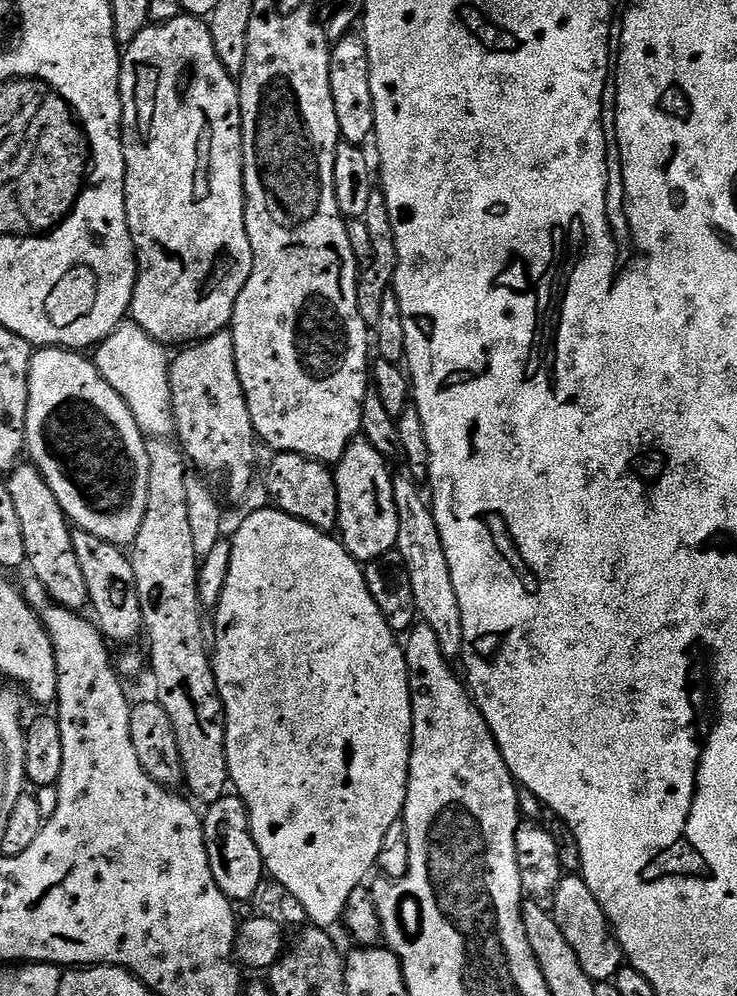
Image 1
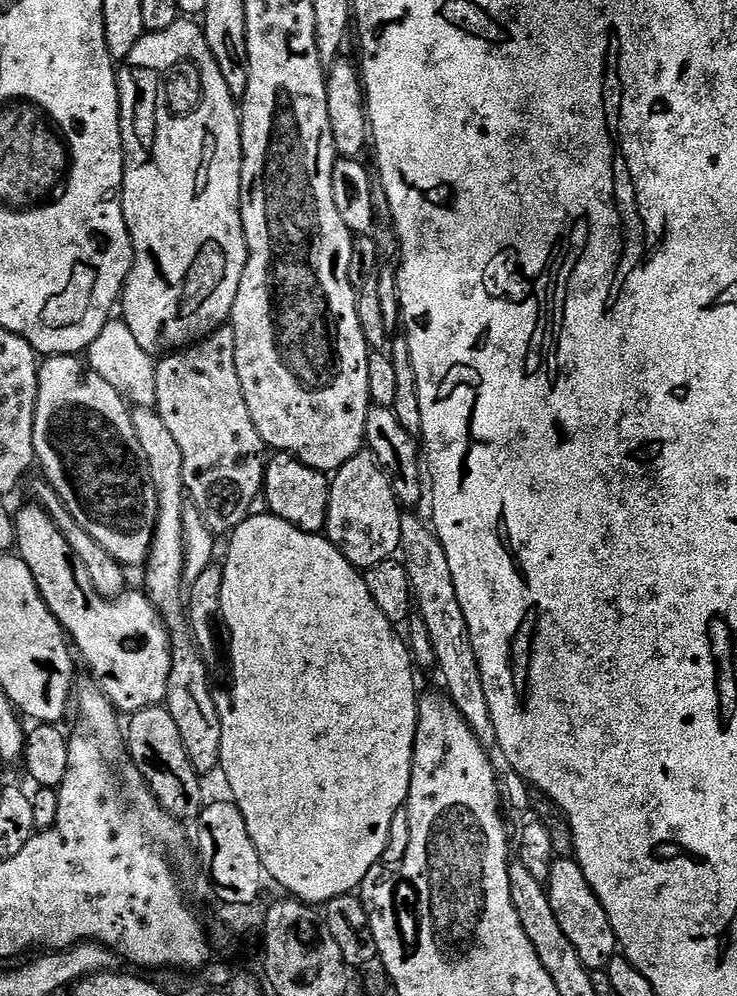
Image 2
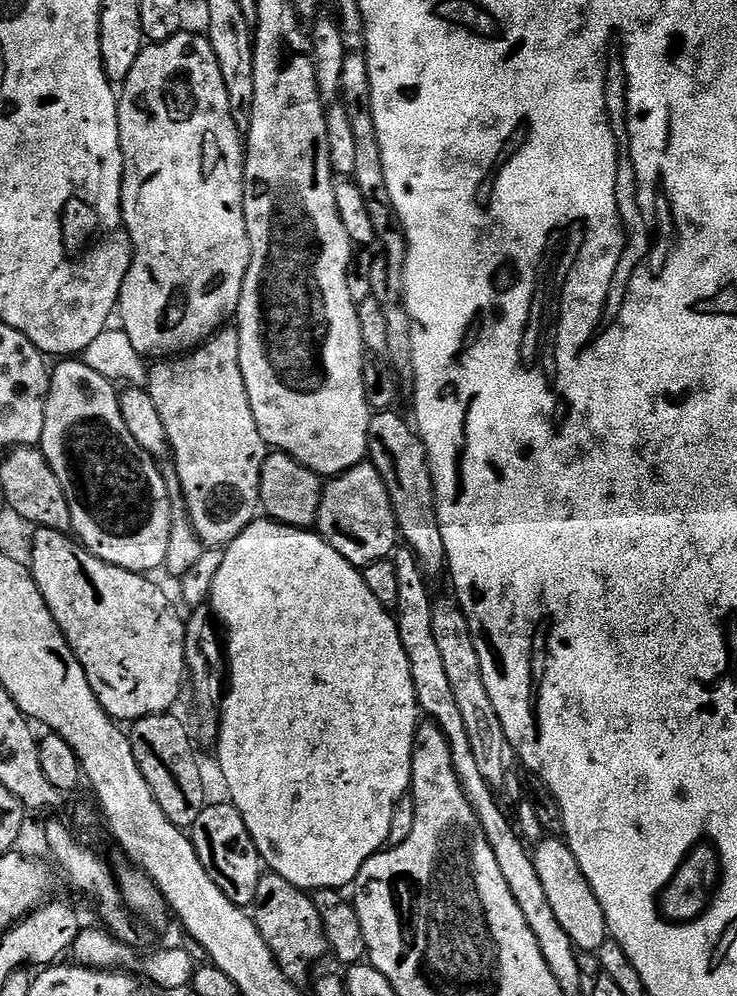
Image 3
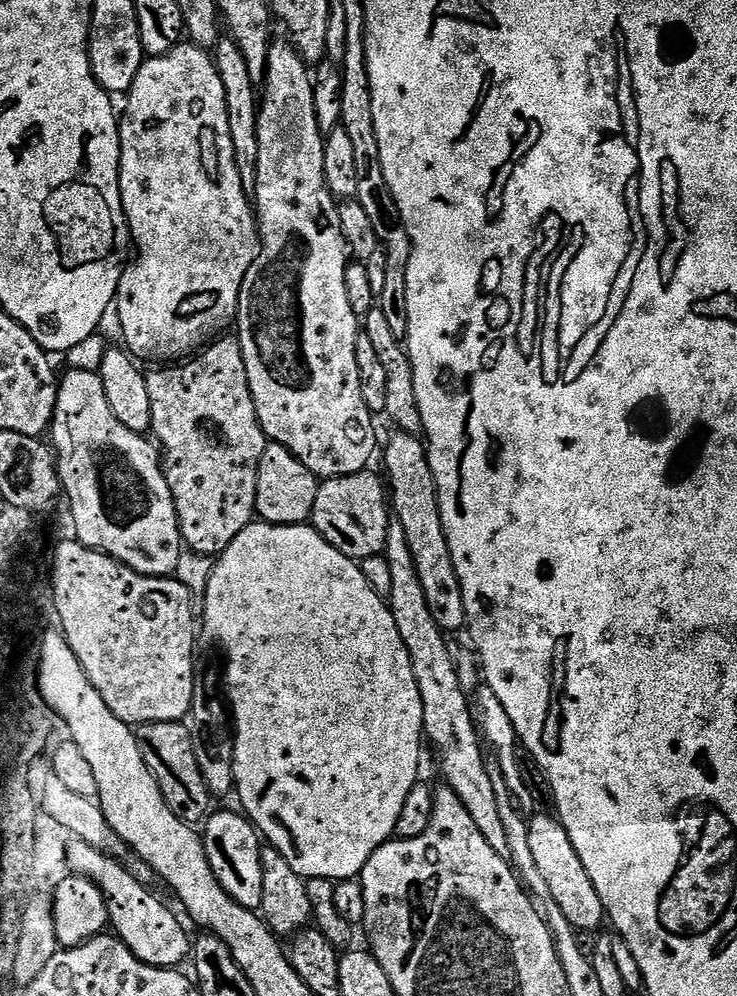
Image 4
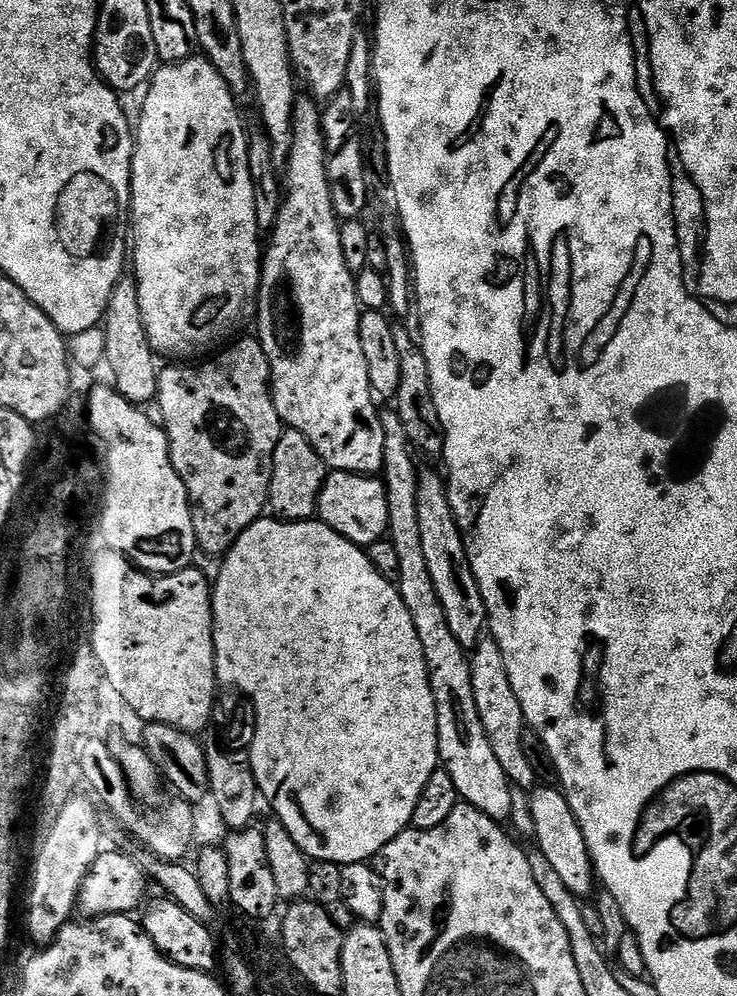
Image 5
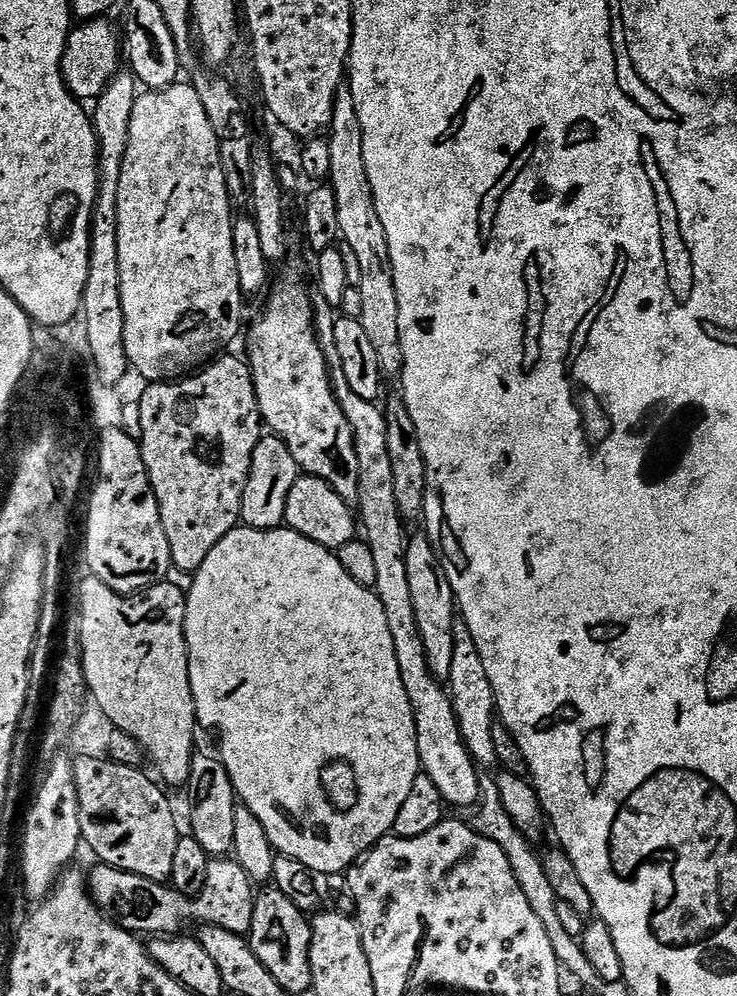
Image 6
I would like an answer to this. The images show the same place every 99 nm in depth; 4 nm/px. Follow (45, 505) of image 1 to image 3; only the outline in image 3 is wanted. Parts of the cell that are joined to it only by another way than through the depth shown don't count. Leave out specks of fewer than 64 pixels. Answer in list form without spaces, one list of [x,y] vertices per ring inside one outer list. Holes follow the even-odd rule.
[[[36,528],[32,533],[32,564],[30,567],[32,578],[46,600],[50,613],[57,620],[62,634],[68,640],[69,646],[82,664],[86,678],[93,688],[94,694],[101,707],[105,709],[109,716],[117,722],[135,722],[147,716],[159,716],[172,710],[176,704],[176,699],[180,696],[180,691],[186,688],[186,665],[184,663],[184,625],[185,617],[180,617],[178,609],[172,605],[172,600],[152,581],[147,575],[131,572],[125,568],[119,568],[113,564],[108,564],[102,558],[98,558],[94,553],[89,552],[83,544],[77,542],[67,532],[55,532],[49,528]]]

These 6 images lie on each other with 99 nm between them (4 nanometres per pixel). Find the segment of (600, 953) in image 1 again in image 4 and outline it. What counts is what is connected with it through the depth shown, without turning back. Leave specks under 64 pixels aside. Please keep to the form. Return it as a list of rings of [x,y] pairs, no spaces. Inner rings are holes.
[[[536,814],[527,823],[534,866],[538,866],[543,880],[550,886],[562,914],[577,933],[595,933],[600,928],[599,924],[605,923],[606,913],[602,898],[598,898],[598,890],[594,890],[594,882],[590,882],[590,874],[586,874],[586,866],[582,866],[582,858],[578,858],[578,850],[574,850],[574,842],[570,842],[570,834],[566,834],[563,824],[555,815]]]

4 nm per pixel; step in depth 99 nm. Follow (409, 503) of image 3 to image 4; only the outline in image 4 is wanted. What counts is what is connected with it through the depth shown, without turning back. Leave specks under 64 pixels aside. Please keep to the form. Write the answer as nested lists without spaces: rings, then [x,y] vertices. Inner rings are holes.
[[[393,431],[388,445],[383,445],[384,468],[388,471],[386,484],[390,489],[390,508],[394,518],[402,522],[402,530],[406,530],[406,542],[410,542],[410,554],[414,554],[414,566],[418,570],[418,578],[422,581],[422,591],[426,593],[426,606],[430,606],[430,614],[434,614],[434,622],[438,622],[440,631],[451,634],[465,627],[464,599],[458,574],[454,570],[454,562],[450,554],[448,539],[440,517],[440,503],[436,493],[434,474],[430,470],[428,449],[419,435]]]

